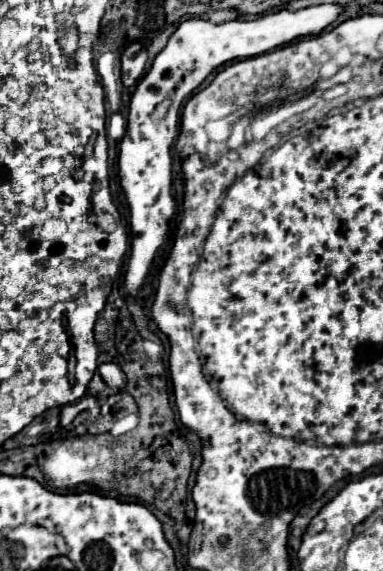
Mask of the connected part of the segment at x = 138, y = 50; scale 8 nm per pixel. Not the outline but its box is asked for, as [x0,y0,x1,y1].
[121,42,147,86]

